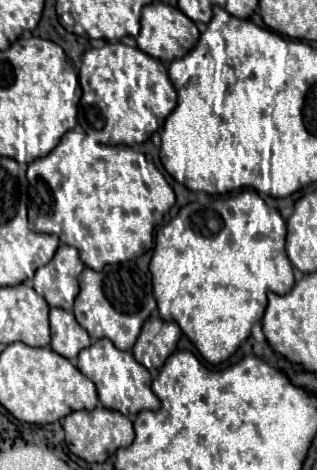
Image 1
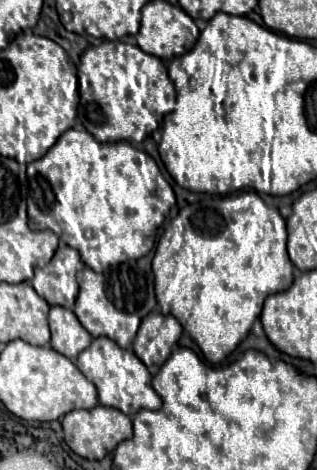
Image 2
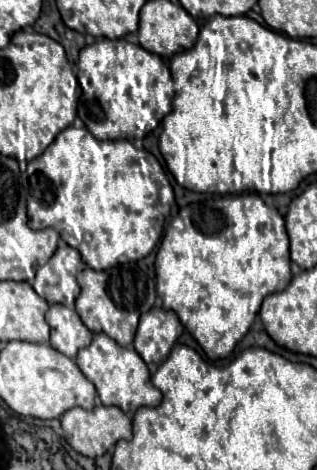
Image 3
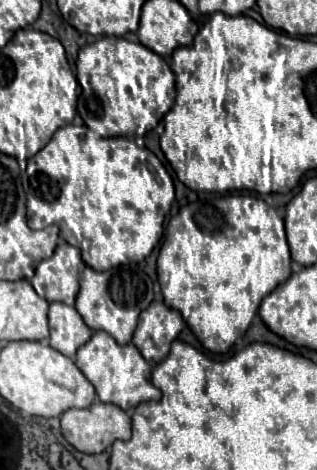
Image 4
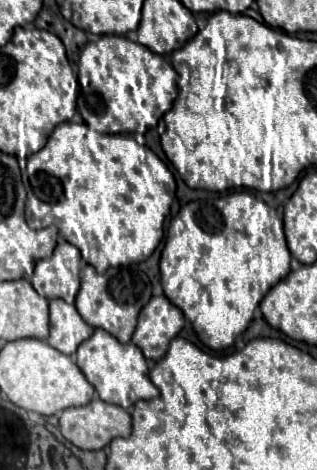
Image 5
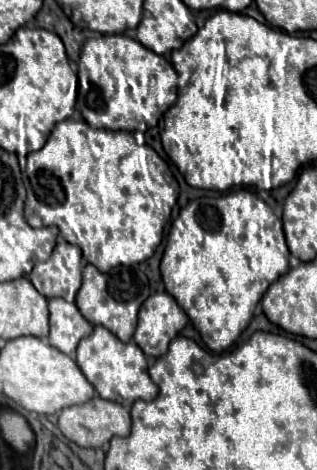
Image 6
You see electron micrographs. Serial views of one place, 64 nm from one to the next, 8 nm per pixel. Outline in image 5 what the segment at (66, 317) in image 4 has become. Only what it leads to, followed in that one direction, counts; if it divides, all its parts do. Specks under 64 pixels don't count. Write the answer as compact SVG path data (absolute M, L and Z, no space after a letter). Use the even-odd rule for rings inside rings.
M56 298L50 302L50 336L48 344L62 354L72 356L80 342L92 336L94 328L82 320L76 306Z

